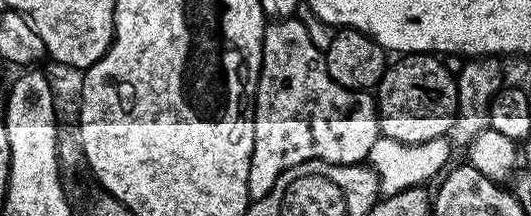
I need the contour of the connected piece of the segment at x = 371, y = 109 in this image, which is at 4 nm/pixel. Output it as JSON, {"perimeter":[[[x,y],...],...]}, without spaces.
{"perimeter":[[[301,18],[276,19],[265,24],[262,32],[262,68],[258,92],[254,95],[254,148],[248,169],[248,193],[251,200],[268,194],[280,173],[304,161],[319,159],[329,163],[362,163],[369,160],[372,145],[380,137],[378,105],[370,91],[349,91],[328,77],[326,56],[309,37]]]}

